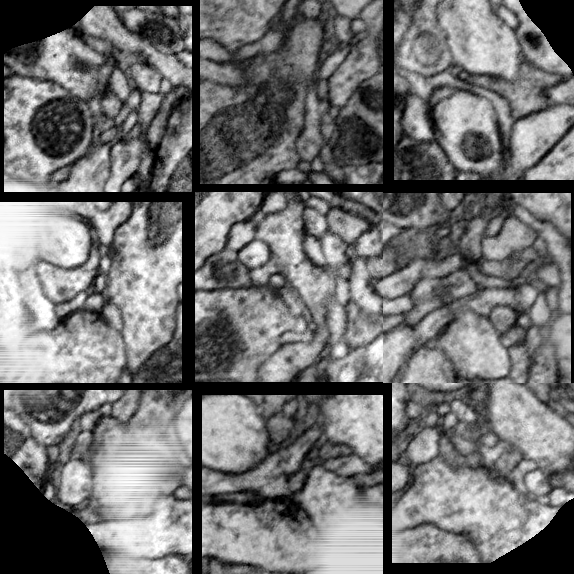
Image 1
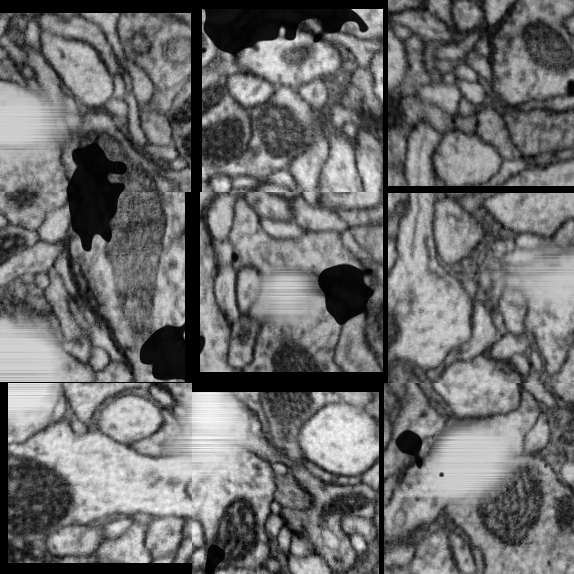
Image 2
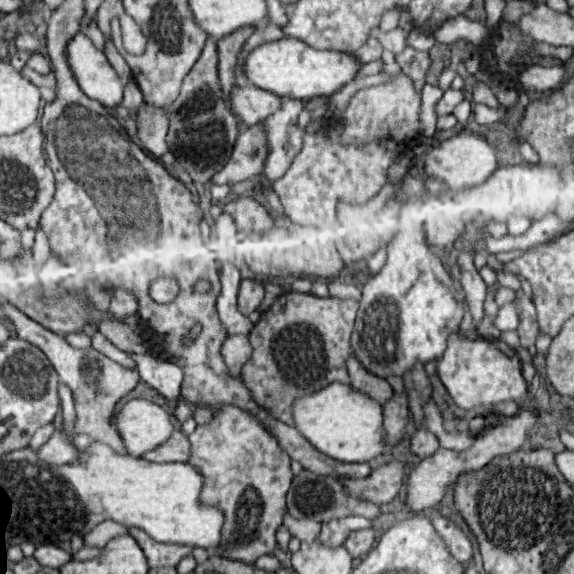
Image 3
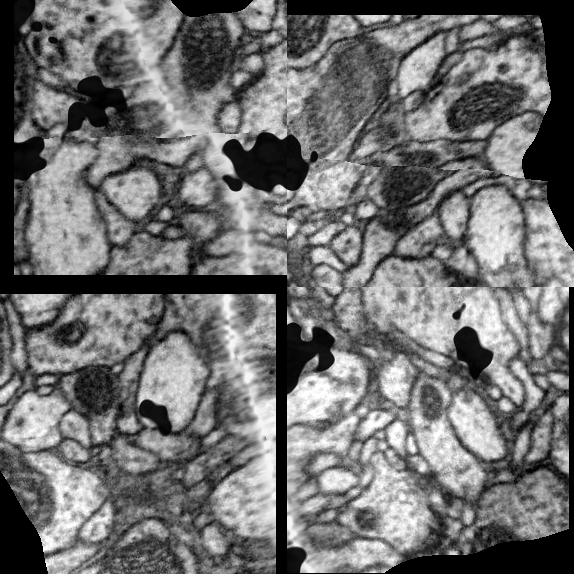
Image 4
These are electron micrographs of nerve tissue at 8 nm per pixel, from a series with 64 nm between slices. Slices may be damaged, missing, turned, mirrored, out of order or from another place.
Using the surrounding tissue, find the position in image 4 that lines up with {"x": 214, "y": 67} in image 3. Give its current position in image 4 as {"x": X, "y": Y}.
{"x": 452, "y": 158}

